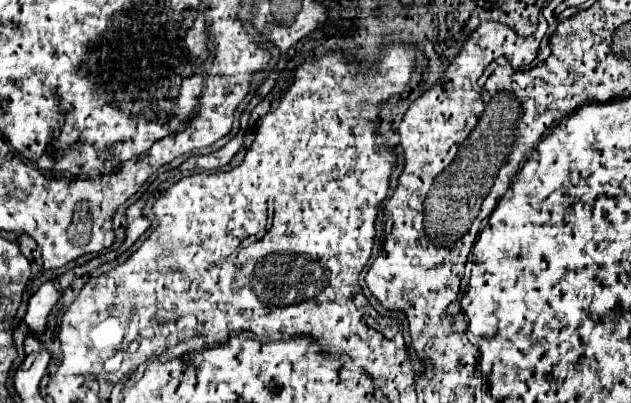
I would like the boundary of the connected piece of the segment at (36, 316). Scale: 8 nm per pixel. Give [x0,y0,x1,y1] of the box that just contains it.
[24,282,62,334]

